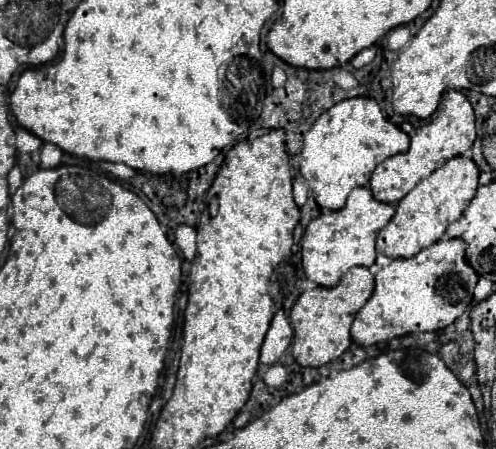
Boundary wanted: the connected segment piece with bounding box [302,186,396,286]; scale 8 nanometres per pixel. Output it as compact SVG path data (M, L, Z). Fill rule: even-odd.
M354 188L344 208L318 216L310 222L302 244L302 260L306 276L318 286L336 286L350 268L372 266L376 262L376 236L394 218L396 208L376 200L370 188Z

